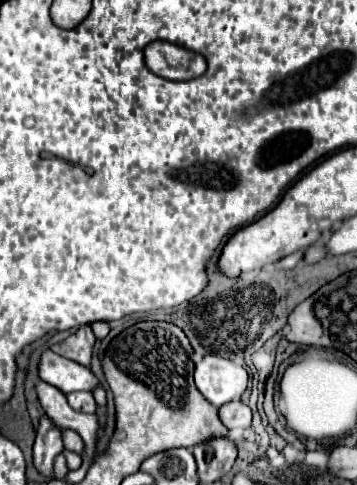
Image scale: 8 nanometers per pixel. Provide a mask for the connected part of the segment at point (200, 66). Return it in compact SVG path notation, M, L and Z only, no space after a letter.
M164 40L148 44L144 58L150 72L168 80L190 80L206 70L204 56Z

